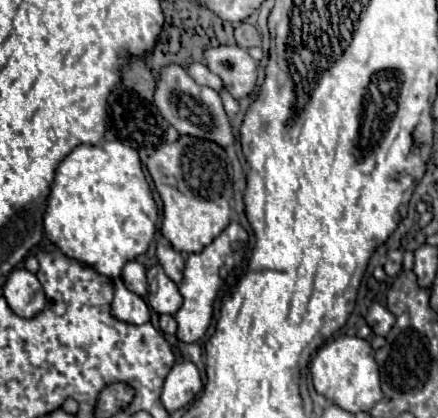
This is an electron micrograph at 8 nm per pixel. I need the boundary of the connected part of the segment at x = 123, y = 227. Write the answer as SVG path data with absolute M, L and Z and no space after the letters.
M119 141L79 145L59 163L43 213L43 229L69 259L117 279L127 261L147 251L155 223L157 207L135 149Z

